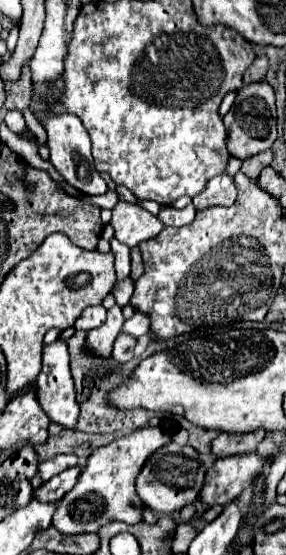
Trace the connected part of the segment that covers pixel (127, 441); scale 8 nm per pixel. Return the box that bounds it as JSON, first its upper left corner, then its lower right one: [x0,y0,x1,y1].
[52,427,170,535]

